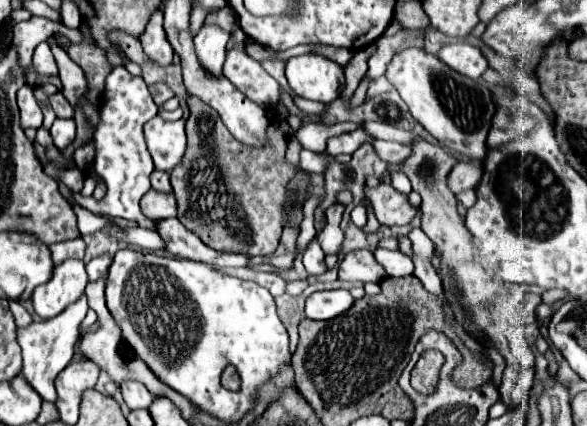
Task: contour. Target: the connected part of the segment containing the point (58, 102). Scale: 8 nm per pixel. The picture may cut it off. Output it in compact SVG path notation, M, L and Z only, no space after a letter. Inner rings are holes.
M63 93L49 95L49 103L51 103L51 107L53 107L53 111L55 111L57 117L65 117L65 119L73 117L73 107L67 103L67 99L63 97Z

